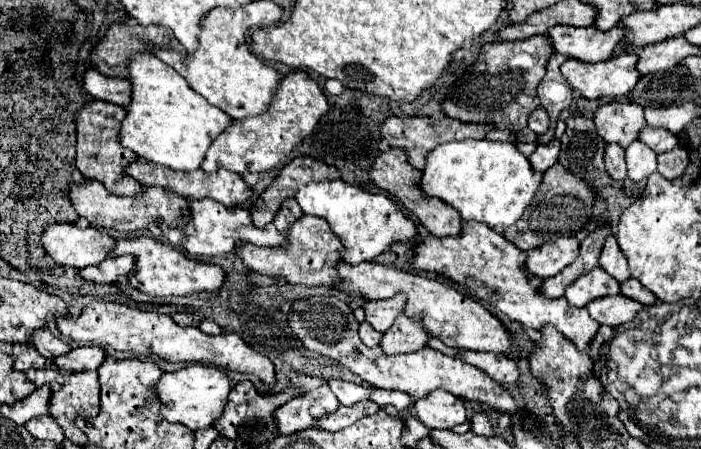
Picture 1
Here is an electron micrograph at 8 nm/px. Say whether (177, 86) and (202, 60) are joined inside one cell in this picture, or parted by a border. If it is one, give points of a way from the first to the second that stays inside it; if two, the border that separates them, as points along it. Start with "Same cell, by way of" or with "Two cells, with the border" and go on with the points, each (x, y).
Two cells, with the border (153, 55), (167, 63), (169, 67), (173, 67), (181, 77), (185, 78), (185, 81), (189, 83), (193, 91), (202, 95), (211, 105), (215, 105)

